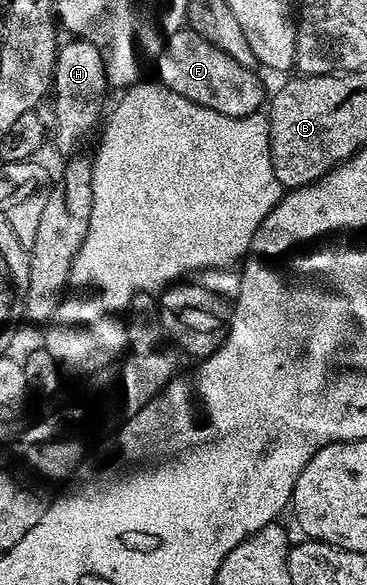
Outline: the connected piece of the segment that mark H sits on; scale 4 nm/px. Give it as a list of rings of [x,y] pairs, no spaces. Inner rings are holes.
[[[72,37],[67,41],[69,43],[61,42],[57,46],[50,88],[52,115],[56,118],[56,147],[64,157],[71,156],[79,148],[76,146],[91,133],[92,126],[101,122],[102,112],[105,110],[104,94],[110,91],[100,50],[85,39]]]

